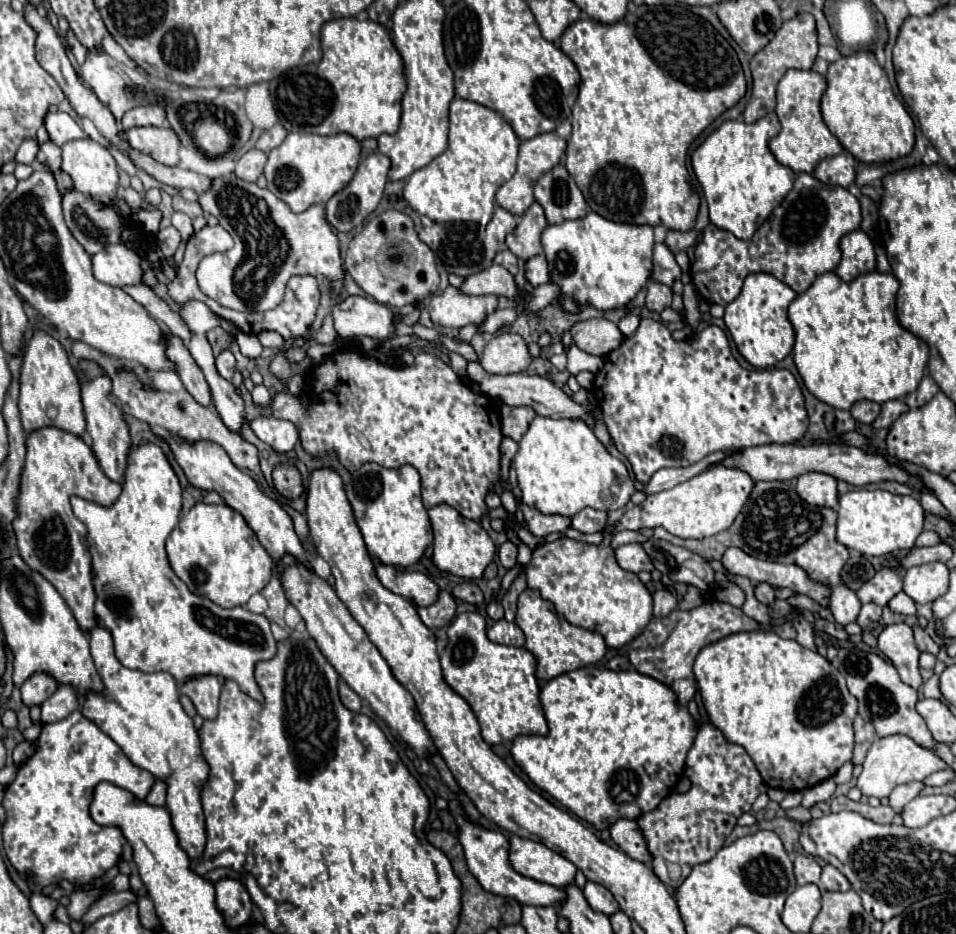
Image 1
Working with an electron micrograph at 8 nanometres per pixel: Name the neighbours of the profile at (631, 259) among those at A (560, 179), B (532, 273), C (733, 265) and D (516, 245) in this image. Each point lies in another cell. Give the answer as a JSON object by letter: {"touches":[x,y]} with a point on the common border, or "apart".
{"A":{"touches":[569,220]},"B":{"touches":[547,266]},"C":"apart","D":{"touches":[540,239]}}

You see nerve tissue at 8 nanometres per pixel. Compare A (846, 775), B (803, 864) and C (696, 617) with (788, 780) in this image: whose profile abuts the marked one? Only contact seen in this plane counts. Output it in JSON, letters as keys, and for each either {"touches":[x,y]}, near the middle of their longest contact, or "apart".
{"A":{"touches":[841,767]},"B":"apart","C":{"touches":[712,643]}}

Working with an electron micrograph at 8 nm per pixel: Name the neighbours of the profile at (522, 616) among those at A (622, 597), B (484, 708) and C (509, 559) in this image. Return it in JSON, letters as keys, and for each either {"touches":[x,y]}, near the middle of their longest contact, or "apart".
{"A":{"touches":[565,618]},"B":{"touches":[535,663]},"C":"apart"}

